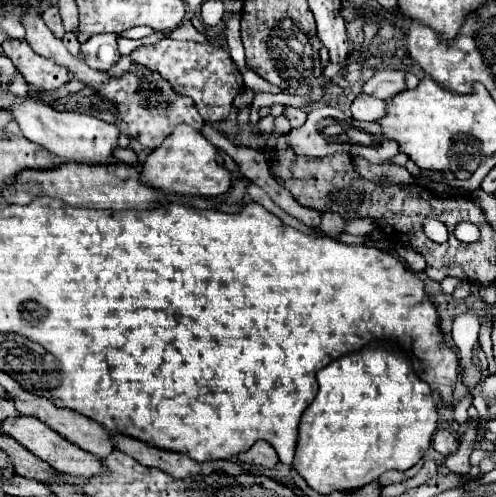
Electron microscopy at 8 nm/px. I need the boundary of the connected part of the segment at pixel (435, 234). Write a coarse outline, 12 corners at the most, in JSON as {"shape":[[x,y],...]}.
{"shape":[[436,218],[424,222],[424,232],[434,242],[448,240],[449,232]]}

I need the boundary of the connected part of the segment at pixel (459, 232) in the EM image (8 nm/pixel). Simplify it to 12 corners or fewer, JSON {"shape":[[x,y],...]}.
{"shape":[[464,222],[456,226],[456,236],[462,242],[476,242],[480,230]]}

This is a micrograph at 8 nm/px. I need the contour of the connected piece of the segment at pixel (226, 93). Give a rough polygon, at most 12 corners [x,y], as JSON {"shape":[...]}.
{"shape":[[162,38],[132,62],[226,120],[242,76],[220,44]]}

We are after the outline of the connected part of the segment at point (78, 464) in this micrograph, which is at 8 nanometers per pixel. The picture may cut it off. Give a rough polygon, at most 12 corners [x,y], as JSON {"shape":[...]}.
{"shape":[[18,416],[4,434],[70,476],[104,476],[104,462],[54,432]]}

